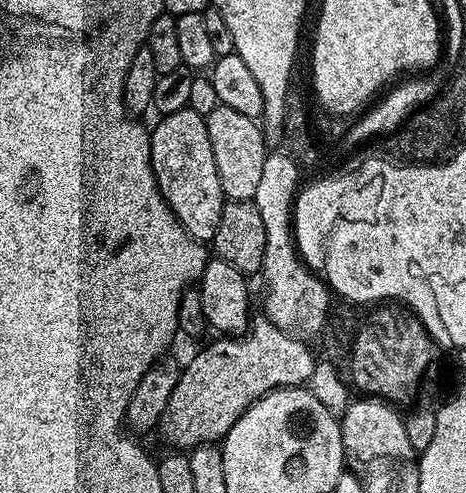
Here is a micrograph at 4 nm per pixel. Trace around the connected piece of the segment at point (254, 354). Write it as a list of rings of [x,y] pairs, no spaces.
[[[260,318],[260,320],[254,319],[252,323],[248,325],[247,331],[244,334],[234,335],[232,338],[217,338],[214,344],[209,344],[193,361],[186,363],[181,370],[181,376],[178,378],[178,382],[175,384],[175,388],[171,391],[170,402],[166,407],[166,410],[161,415],[161,422],[159,425],[159,433],[170,445],[168,446],[173,450],[192,450],[197,448],[201,444],[211,444],[214,442],[220,442],[225,439],[226,434],[231,430],[231,426],[235,426],[235,422],[240,416],[242,416],[249,407],[255,403],[259,398],[263,398],[268,392],[274,392],[277,388],[295,388],[298,386],[308,385],[309,379],[313,376],[313,352],[305,344],[300,344],[296,335],[290,334],[288,331],[276,328],[269,319]]]

